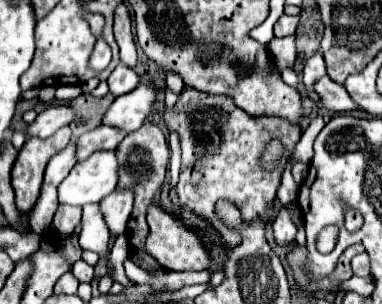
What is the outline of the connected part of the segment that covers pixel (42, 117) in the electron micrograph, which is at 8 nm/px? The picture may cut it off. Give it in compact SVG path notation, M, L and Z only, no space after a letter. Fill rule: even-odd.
M53 105L47 107L45 111L41 111L37 115L37 119L27 125L25 135L27 137L39 137L39 139L47 139L51 137L59 127L69 125L71 119L75 117L75 113L71 113L71 109L67 105Z

